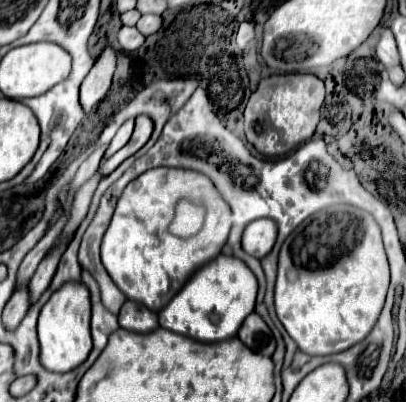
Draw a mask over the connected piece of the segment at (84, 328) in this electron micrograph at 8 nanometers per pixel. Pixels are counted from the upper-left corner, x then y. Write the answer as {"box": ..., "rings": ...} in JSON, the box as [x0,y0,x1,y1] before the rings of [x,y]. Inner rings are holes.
{"box":[37,283,91,373],"rings":[[[65,283],[51,299],[43,305],[39,313],[37,333],[39,333],[39,355],[41,365],[53,373],[67,373],[79,367],[91,351],[91,333],[89,333],[91,303],[89,291],[83,283]]]}

